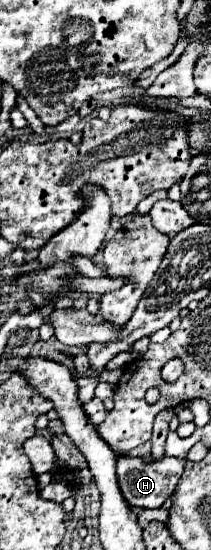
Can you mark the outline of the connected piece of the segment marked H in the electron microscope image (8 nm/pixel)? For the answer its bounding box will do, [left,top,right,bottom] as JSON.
[117,455,185,509]

